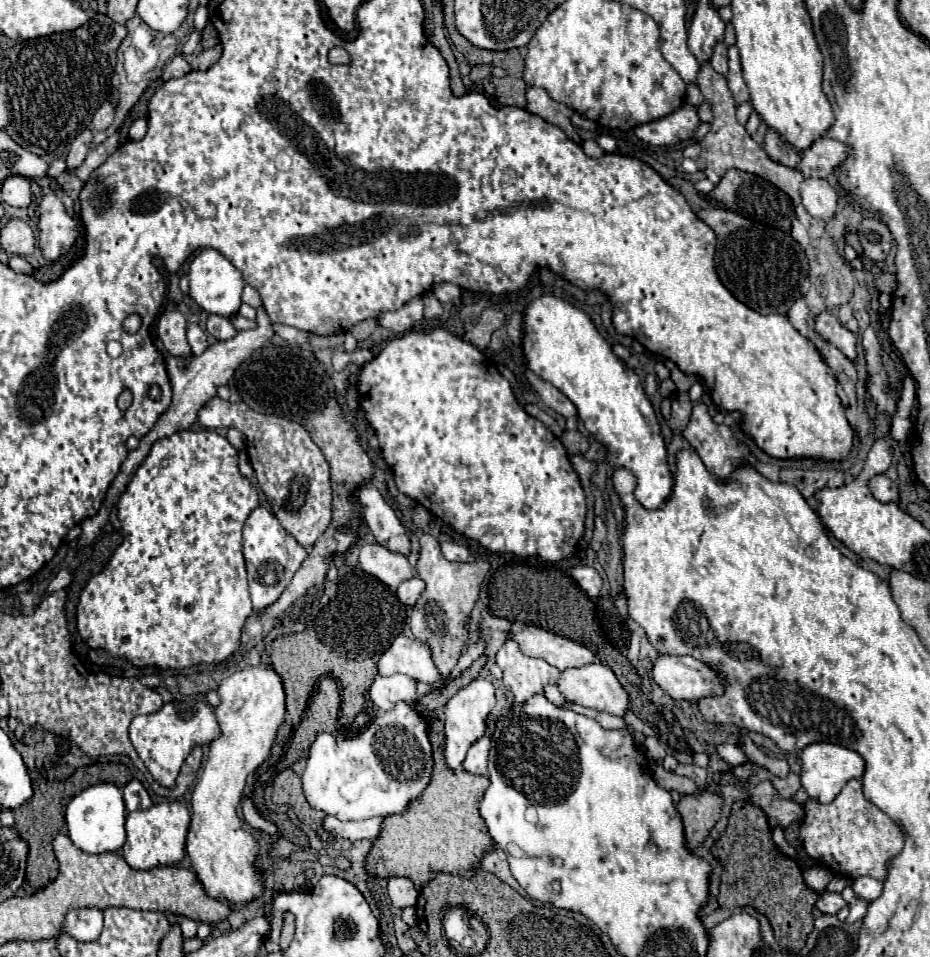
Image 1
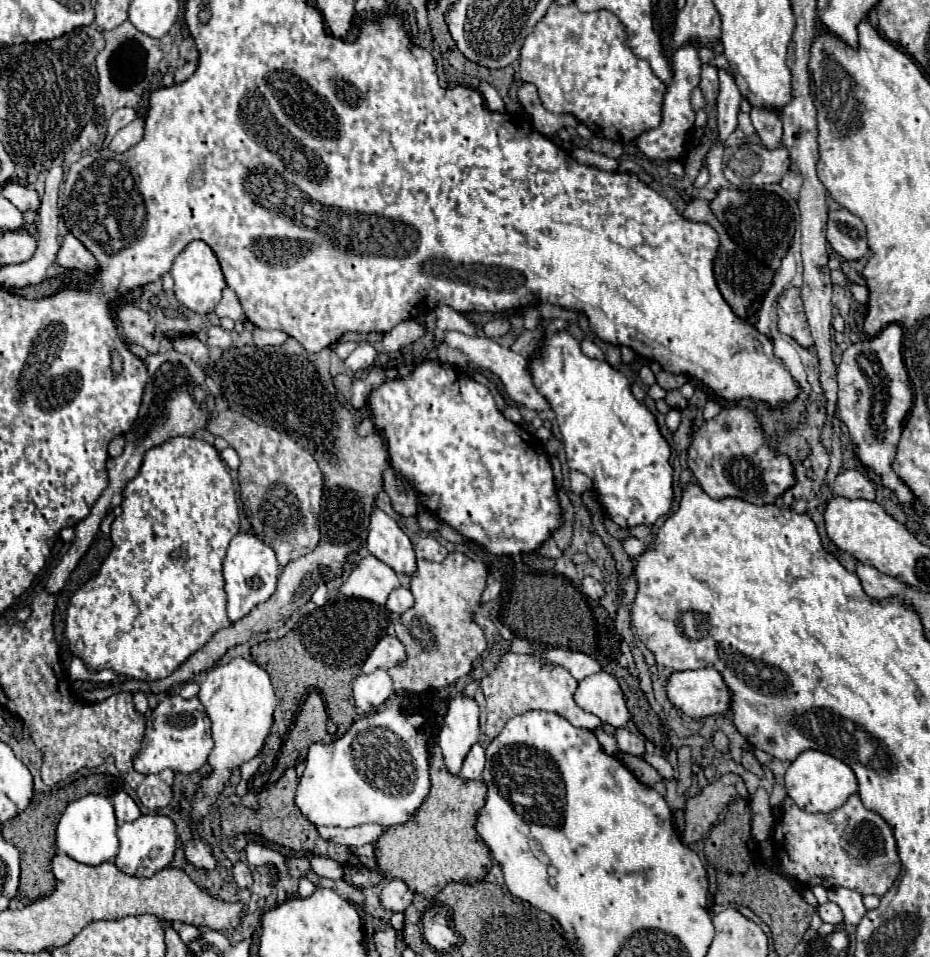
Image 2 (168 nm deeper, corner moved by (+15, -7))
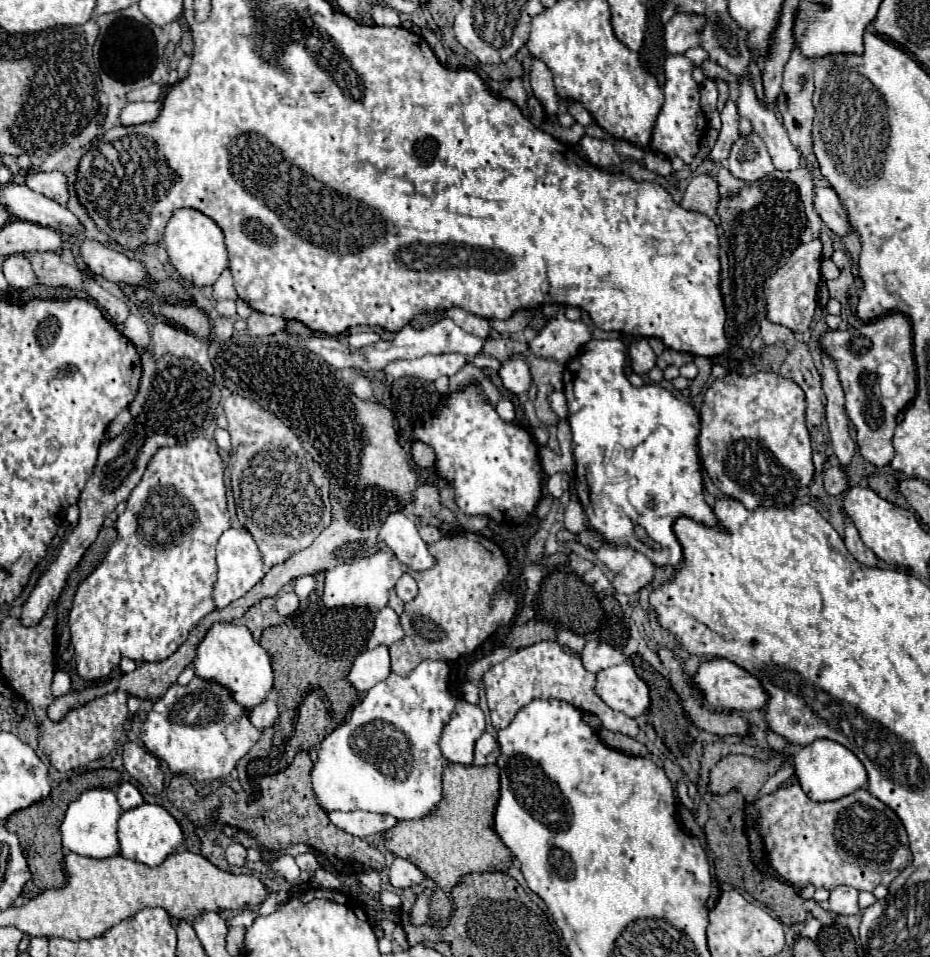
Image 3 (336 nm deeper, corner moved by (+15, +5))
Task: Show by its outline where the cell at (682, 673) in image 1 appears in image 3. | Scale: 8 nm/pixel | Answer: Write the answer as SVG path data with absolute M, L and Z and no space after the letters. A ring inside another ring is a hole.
M715 658L715 660L703 662L697 668L693 682L703 692L705 702L713 710L725 710L725 712L729 712L729 710L737 710L737 712L739 710L763 710L767 704L767 694L761 688L761 682L725 658Z

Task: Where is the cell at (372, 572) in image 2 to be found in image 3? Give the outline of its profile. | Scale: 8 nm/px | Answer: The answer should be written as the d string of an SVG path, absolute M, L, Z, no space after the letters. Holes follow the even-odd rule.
M381 548L369 558L363 558L353 564L341 564L341 566L325 572L325 592L323 592L321 604L325 608L369 606L373 610L381 610L383 606L387 606L389 594L391 594L395 582L401 578L401 574L403 574L403 568L401 568L401 562L395 558L395 554L387 548Z

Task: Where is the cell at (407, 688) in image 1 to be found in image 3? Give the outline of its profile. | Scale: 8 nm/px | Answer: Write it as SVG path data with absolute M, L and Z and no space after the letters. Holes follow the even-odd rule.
M379 646L375 650L367 650L359 654L351 666L349 682L355 686L357 692L369 692L377 682L385 680L389 676L389 650L385 646Z

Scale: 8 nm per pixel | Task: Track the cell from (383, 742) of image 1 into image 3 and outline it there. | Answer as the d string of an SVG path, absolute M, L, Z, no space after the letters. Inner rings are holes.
M423 660L409 676L399 676L399 674L391 672L387 680L379 682L375 688L371 688L367 692L367 696L353 708L351 718L345 724L337 726L329 736L325 736L325 740L317 748L319 758L317 758L317 762L315 762L313 770L311 770L313 794L315 794L319 806L325 812L331 812L331 810L341 810L341 812L365 810L365 812L391 814L397 820L417 820L417 818L427 816L437 806L437 802L441 800L441 772L443 772L443 754L439 750L439 738L441 738L443 726L449 722L449 716L451 716L451 710L455 708L455 702L457 702L457 698L447 688L447 678L449 678L449 666L445 662L435 662L435 660Z

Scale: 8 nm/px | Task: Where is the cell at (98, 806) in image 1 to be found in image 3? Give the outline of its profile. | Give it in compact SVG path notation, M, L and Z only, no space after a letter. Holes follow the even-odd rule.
M91 788L85 790L77 800L73 800L65 812L61 822L61 838L63 848L89 858L109 858L119 852L117 842L117 820L121 816L121 806L117 802L115 792L107 788Z

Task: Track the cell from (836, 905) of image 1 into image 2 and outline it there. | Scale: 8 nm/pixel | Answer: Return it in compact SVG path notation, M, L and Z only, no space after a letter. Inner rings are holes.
M827 902L827 904L821 904L817 908L817 914L821 916L823 922L829 922L829 924L843 924L843 912L841 908L835 904L835 902Z

